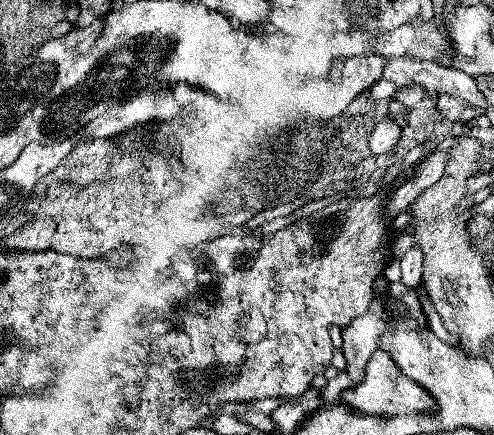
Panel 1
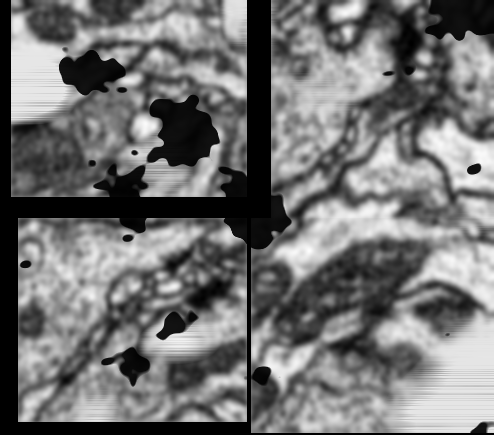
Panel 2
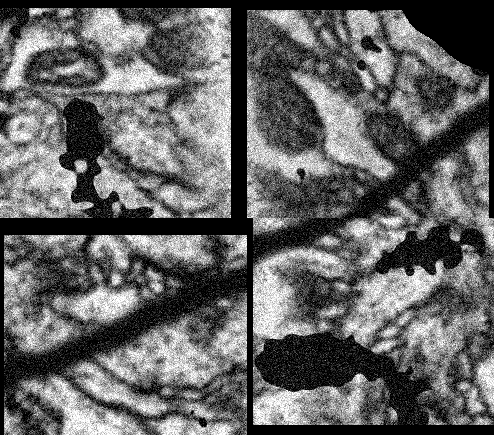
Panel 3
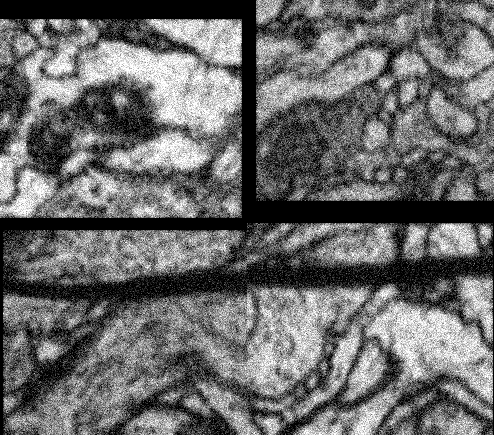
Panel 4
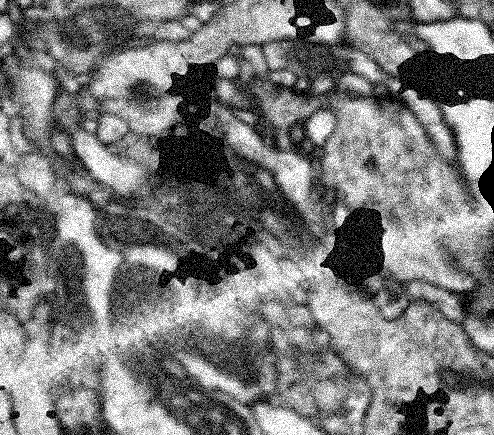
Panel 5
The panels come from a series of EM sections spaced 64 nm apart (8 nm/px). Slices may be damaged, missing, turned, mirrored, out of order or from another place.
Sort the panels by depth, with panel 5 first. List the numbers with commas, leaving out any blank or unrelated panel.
5, 3, 2, 1, 4

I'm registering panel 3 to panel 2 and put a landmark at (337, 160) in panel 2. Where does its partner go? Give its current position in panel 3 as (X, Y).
(176, 402)

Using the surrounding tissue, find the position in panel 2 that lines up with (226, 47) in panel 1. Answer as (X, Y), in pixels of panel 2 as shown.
(468, 259)

